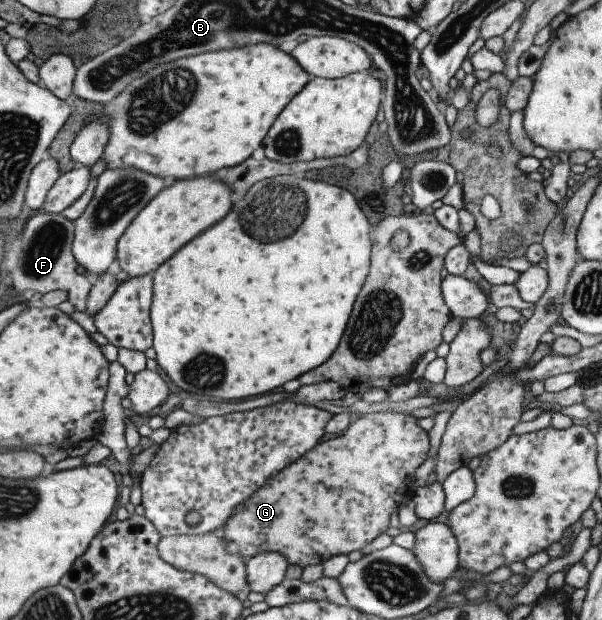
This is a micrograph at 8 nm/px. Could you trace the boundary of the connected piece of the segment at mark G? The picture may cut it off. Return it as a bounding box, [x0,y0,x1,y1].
[219,412,429,568]

